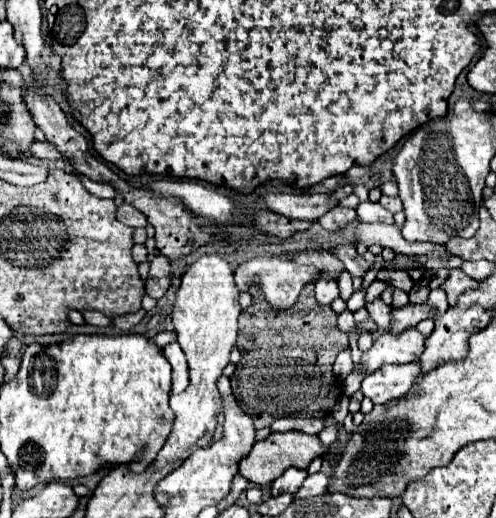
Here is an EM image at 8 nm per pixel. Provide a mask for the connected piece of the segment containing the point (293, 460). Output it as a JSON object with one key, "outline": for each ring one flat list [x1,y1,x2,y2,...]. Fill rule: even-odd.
{"outline":[[290,430,290,432,272,432,266,440,260,440,254,444,252,452,248,456,244,456,244,460,240,460,240,476,244,476,246,480,254,482,254,484,260,484,260,486,266,486,270,484,272,480,276,480,284,470,288,468,308,468,308,464,324,454,326,448,320,446,320,440,318,436,310,436,310,434,304,434,304,432,298,432,298,430]]}

